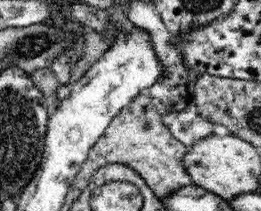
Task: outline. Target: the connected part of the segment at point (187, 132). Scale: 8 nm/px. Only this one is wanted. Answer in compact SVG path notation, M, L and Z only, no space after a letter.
M194 109L165 113L161 115L161 118L173 137L188 147L193 145L197 139L205 139L213 133L214 123Z

